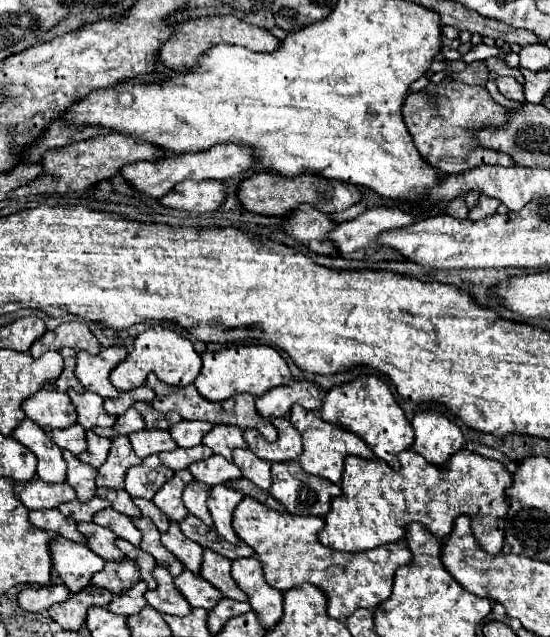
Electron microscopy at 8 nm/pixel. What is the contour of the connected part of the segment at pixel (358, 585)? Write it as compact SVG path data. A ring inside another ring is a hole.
M249 496L237 504L233 514L233 530L255 550L271 588L285 592L295 584L313 584L327 598L327 614L337 620L349 618L357 608L375 608L389 598L395 570L411 562L409 548L403 542L393 542L367 552L337 552L317 540L321 528L323 518L319 516L281 514Z

